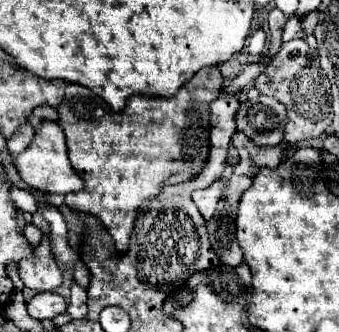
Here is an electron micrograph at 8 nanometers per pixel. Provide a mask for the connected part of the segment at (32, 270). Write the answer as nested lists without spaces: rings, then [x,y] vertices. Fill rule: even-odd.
[[[43,238],[39,248],[33,252],[33,258],[19,262],[19,276],[25,284],[25,288],[39,290],[39,292],[55,290],[61,286],[63,274],[57,268],[57,262],[51,254],[47,238]]]

